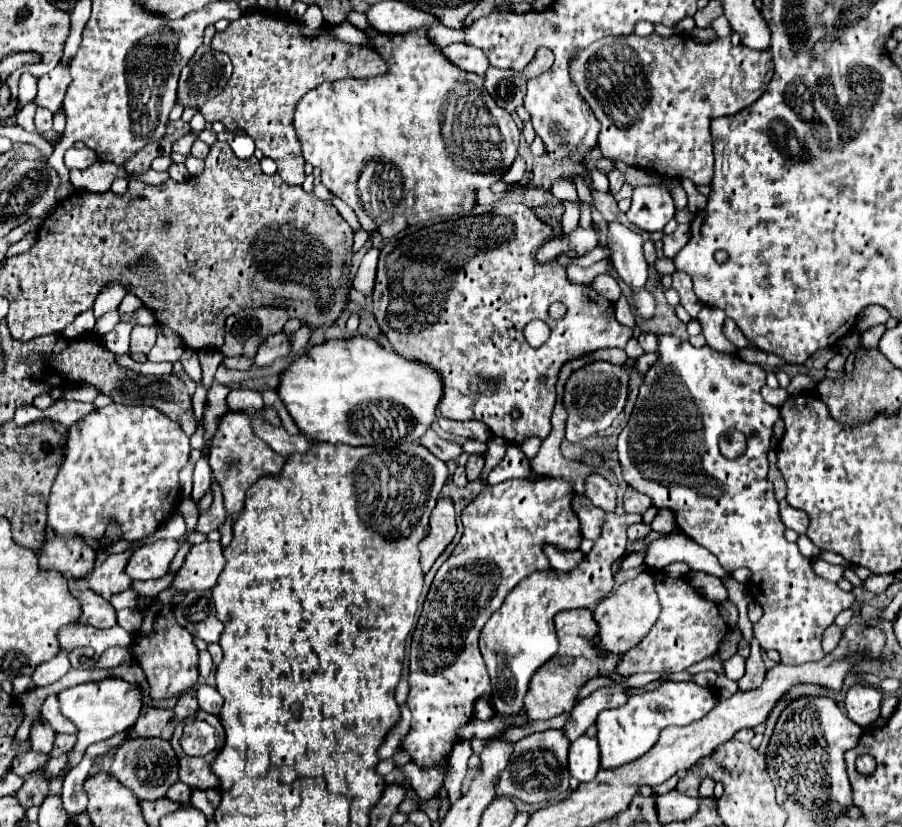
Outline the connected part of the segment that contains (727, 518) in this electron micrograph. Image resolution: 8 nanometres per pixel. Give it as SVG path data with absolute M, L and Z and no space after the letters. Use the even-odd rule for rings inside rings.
M660 335L658 353L660 359L648 369L644 383L640 385L634 413L618 437L618 459L622 463L626 483L640 493L646 493L656 507L672 509L676 515L676 525L696 543L714 553L728 573L736 571L738 567L752 571L750 593L764 609L764 615L754 625L754 635L762 649L776 649L786 665L822 659L822 633L834 623L834 617L842 609L852 607L854 595L842 591L836 583L824 581L812 571L810 559L802 557L796 547L798 533L788 529L786 539L790 543L784 539L784 525L778 515L774 487L768 481L766 461L772 427L780 417L780 407L766 403L760 395L760 387L766 383L766 371L760 365L746 363L732 353L720 353L708 345L692 347L688 341L674 335ZM734 427L746 435L746 453L736 457L736 463L726 459L718 449L720 439L726 439ZM688 441L698 441L696 445L700 447L700 455L706 447L706 457L702 457L702 477L706 477L706 485L702 485L702 489L698 489L698 485L674 485L674 481L680 481L680 477L688 477Z

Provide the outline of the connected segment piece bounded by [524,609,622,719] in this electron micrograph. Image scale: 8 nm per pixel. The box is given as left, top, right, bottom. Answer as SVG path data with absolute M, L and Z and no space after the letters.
M590 609L562 611L554 617L554 623L560 639L560 651L532 677L530 693L524 701L526 715L530 719L552 719L560 713L570 713L580 689L598 675L612 675L622 661L622 655L614 653L606 653L606 657L600 657L600 651L594 645L594 637L598 635L598 623L594 621Z

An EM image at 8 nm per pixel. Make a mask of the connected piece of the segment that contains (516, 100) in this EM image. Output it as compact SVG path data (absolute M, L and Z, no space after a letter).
M490 67L486 71L488 93L508 113L514 113L514 109L522 105L524 95L526 95L526 81L528 77L524 71L498 69L498 67Z

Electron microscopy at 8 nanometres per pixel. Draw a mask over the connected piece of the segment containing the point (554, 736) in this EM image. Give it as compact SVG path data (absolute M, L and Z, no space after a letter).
M548 729L542 733L532 733L520 739L514 745L510 761L504 773L496 779L496 795L518 797L526 803L540 803L554 799L556 795L564 795L568 791L568 747L566 735L560 729Z

